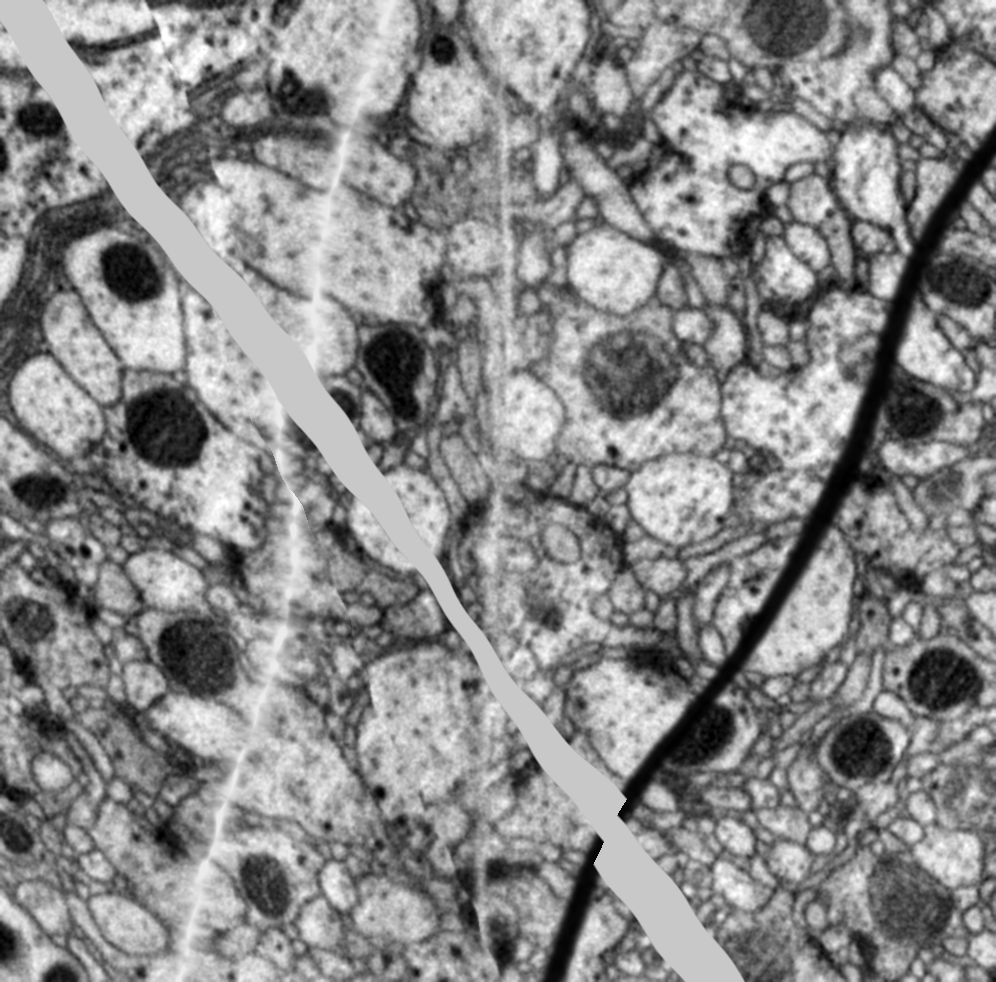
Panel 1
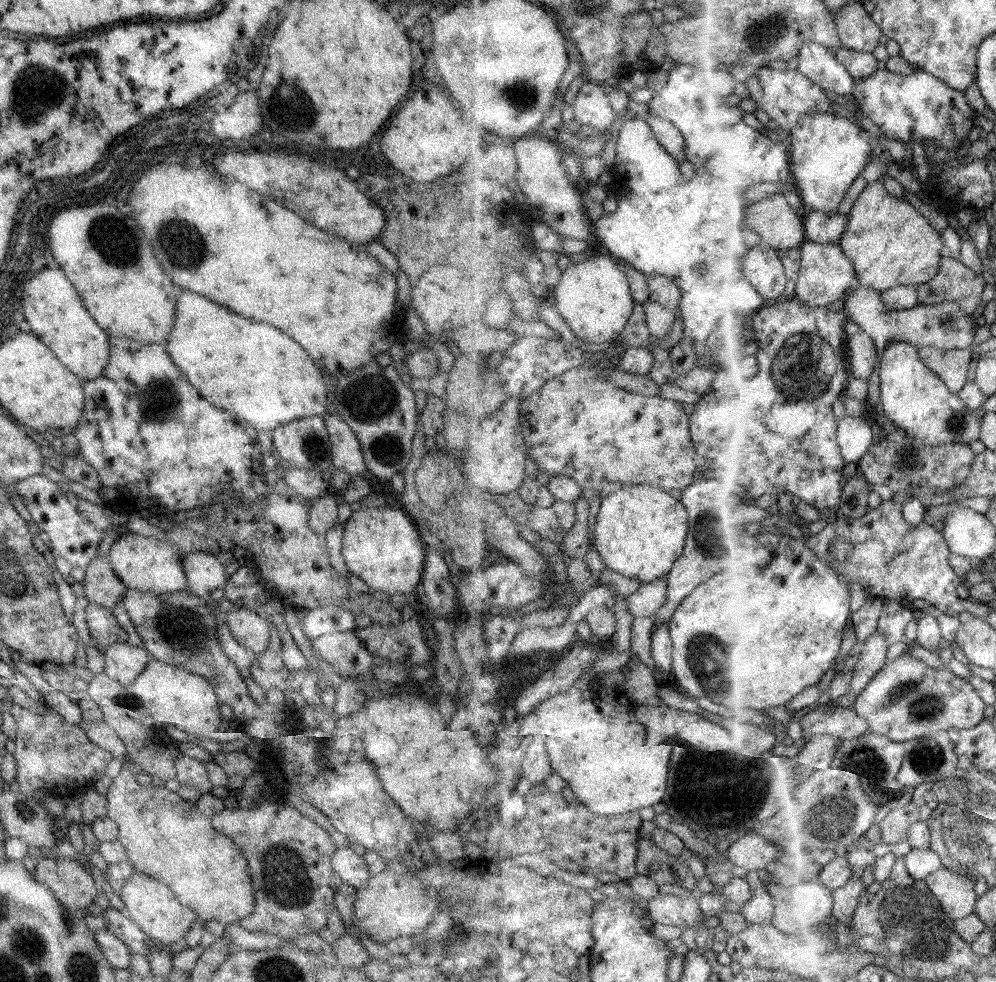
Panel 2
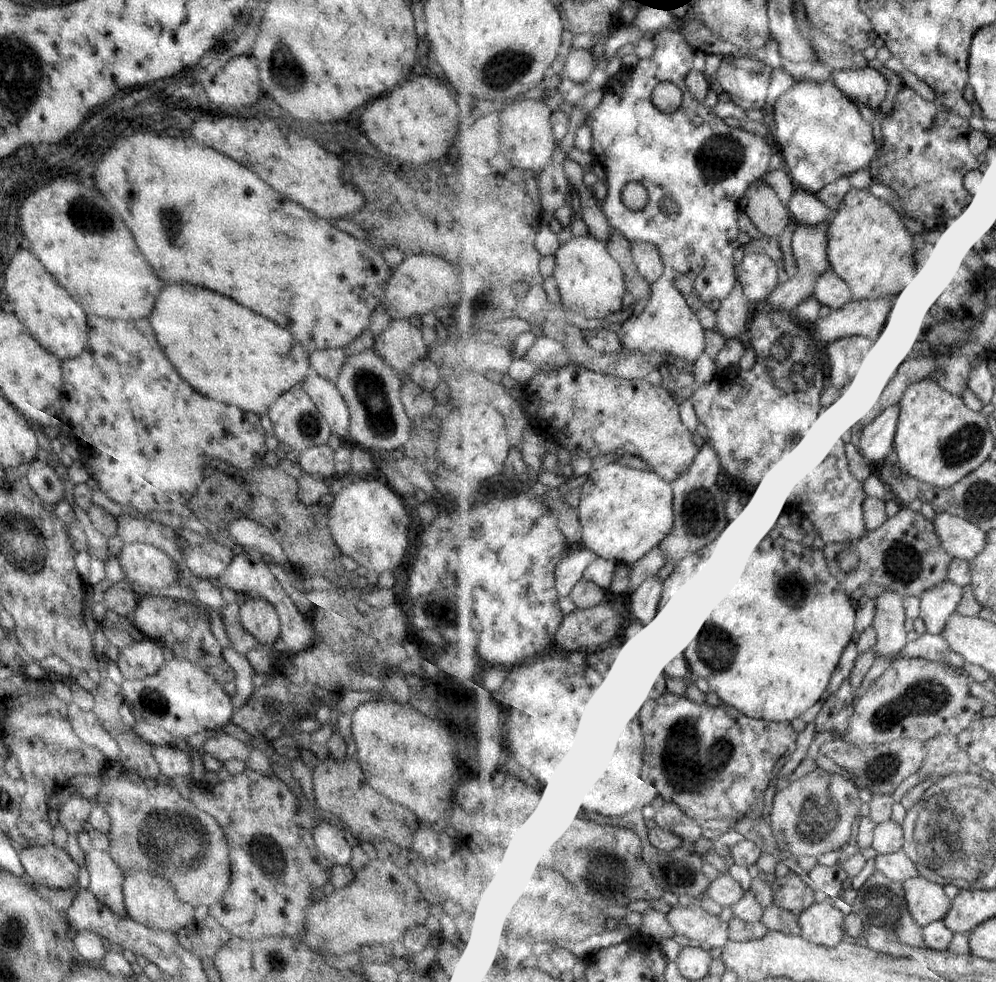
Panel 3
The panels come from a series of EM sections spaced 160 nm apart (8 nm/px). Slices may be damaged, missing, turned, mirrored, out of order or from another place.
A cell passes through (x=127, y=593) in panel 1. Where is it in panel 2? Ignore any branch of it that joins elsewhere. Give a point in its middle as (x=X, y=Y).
(x=101, y=587)

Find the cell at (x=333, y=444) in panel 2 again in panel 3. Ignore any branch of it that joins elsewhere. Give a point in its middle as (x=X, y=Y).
(x=325, y=396)

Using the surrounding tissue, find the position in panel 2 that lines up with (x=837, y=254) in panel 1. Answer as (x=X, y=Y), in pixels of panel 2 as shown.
(x=791, y=267)

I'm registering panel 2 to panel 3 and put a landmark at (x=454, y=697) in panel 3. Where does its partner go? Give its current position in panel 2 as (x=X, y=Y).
(x=447, y=708)

